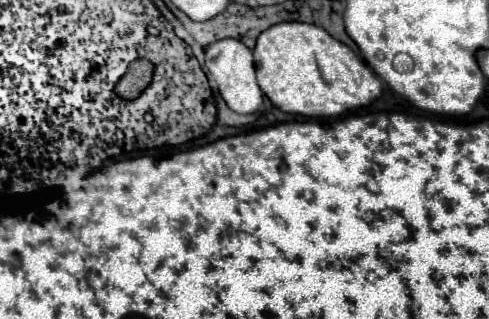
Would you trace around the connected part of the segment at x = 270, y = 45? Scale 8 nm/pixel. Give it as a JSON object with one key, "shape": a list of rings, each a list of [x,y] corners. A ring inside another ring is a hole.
{"shape":[[[280,22],[264,30],[254,46],[254,64],[260,90],[270,98],[274,106],[282,112],[322,118],[322,116],[340,116],[348,110],[360,108],[376,100],[382,92],[382,80],[372,72],[372,68],[358,58],[346,44],[334,40],[324,28],[304,22]]]}

